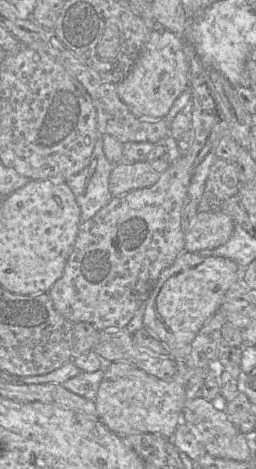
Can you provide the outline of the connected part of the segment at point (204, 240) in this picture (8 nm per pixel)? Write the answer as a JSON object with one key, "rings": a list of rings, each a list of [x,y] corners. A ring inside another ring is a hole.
{"rings":[[[199,210],[192,227],[185,234],[184,251],[197,253],[215,249],[231,237],[235,222],[231,216],[220,210]]]}

